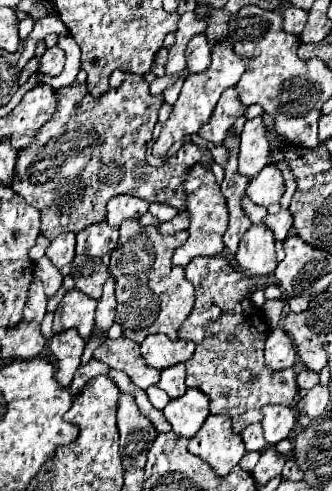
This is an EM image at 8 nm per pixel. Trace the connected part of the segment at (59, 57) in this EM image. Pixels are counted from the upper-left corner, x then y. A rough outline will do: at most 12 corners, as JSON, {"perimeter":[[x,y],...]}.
{"perimeter":[[46,49],[40,73],[56,77],[64,69],[64,51]]}

